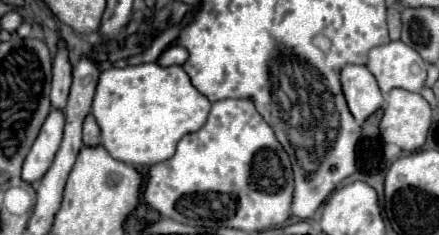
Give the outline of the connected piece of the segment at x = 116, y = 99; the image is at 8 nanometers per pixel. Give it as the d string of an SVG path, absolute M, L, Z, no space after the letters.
M143 63L129 67L111 67L103 71L97 81L97 93L93 99L91 113L101 129L101 143L113 159L123 161L127 165L155 165L173 157L175 145L183 135L203 127L209 109L211 103L191 85L189 75L183 71L183 67L161 67L157 63Z

